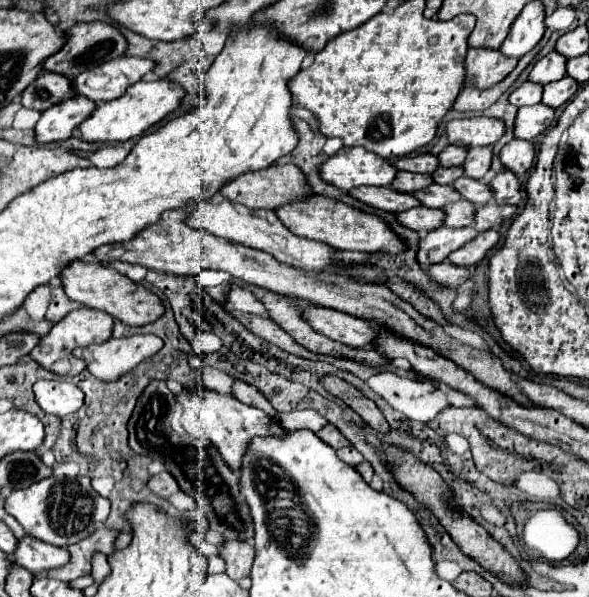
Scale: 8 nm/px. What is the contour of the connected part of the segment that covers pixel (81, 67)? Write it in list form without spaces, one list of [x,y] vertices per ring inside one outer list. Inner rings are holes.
[[[100,21],[78,23],[78,25],[74,25],[74,27],[70,27],[66,31],[64,47],[58,53],[54,53],[48,59],[44,59],[42,71],[60,73],[60,75],[64,75],[68,79],[74,79],[82,71],[88,71],[92,67],[98,67],[98,65],[102,65],[106,61],[112,61],[112,59],[120,57],[124,51],[126,51],[126,39],[116,27],[112,27],[108,23],[100,23]]]

